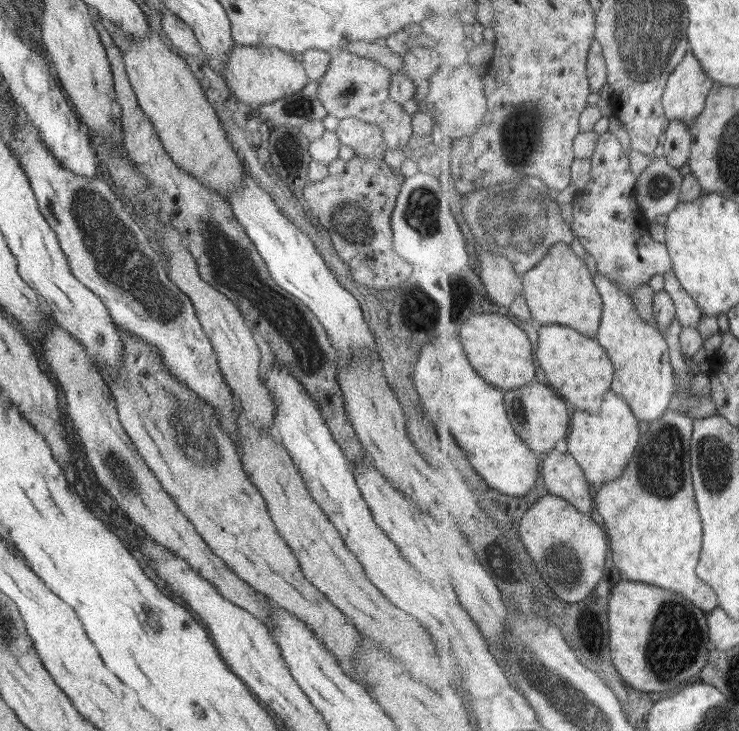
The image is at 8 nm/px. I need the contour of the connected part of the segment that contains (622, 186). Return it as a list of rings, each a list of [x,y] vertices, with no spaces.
[[[607,131],[600,137],[600,145],[593,156],[594,173],[591,182],[584,191],[577,193],[573,207],[575,219],[573,226],[582,241],[585,249],[596,258],[597,270],[606,273],[608,277],[620,284],[626,293],[632,295],[631,290],[644,284],[649,284],[656,274],[665,274],[674,271],[674,259],[668,244],[662,244],[652,238],[650,224],[652,219],[643,211],[639,202],[640,179],[632,170],[632,158],[624,142],[614,134]]]

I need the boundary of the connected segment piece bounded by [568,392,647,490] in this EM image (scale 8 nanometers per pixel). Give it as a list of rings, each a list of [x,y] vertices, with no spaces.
[[[620,394],[606,395],[602,416],[594,412],[580,412],[574,416],[574,432],[568,439],[568,452],[585,468],[590,484],[600,490],[607,482],[618,480],[626,466],[638,453],[647,426],[638,418],[632,405]]]

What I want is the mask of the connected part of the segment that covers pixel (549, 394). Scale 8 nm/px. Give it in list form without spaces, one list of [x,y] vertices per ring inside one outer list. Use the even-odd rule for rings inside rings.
[[[530,384],[526,388],[508,392],[508,408],[510,408],[514,426],[518,429],[518,433],[526,439],[526,442],[539,453],[556,450],[558,442],[568,438],[570,428],[572,428],[570,404],[556,390],[558,389],[555,386],[552,388],[546,384],[538,384],[538,386]]]

